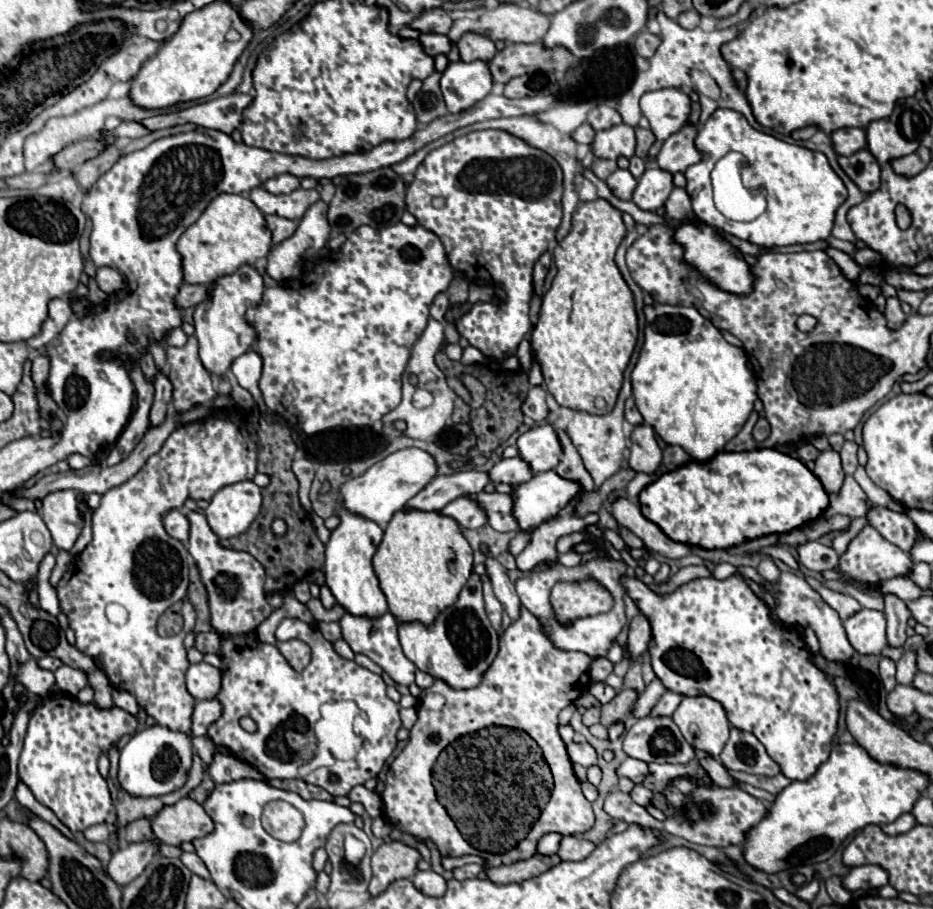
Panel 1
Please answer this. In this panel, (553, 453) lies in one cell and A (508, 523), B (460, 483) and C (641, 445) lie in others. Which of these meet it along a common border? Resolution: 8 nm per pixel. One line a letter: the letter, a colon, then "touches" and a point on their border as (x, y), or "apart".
A: apart
B: apart
C: apart

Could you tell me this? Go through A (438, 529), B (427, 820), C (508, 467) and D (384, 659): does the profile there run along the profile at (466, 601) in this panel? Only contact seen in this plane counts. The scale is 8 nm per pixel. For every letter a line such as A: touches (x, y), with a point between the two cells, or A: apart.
A: touches (438, 612)
B: touches (480, 676)
C: apart
D: touches (403, 649)

